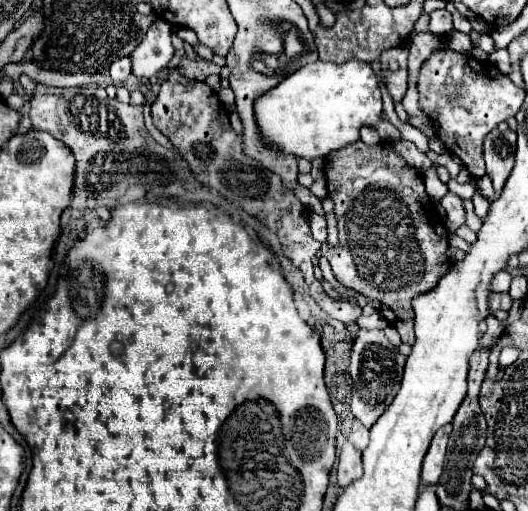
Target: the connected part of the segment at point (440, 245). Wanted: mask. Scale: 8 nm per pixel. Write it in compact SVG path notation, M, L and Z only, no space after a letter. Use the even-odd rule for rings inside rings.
M362 141L350 143L338 151L332 151L324 159L324 171L328 181L328 197L334 201L334 213L338 221L340 245L322 247L322 257L328 259L336 279L362 293L376 311L380 311L390 325L400 333L404 343L414 343L414 311L412 299L432 291L438 281L450 271L452 261L446 255L448 251L448 231L424 191L422 175L412 169L402 157L398 157L390 143L366 145Z

